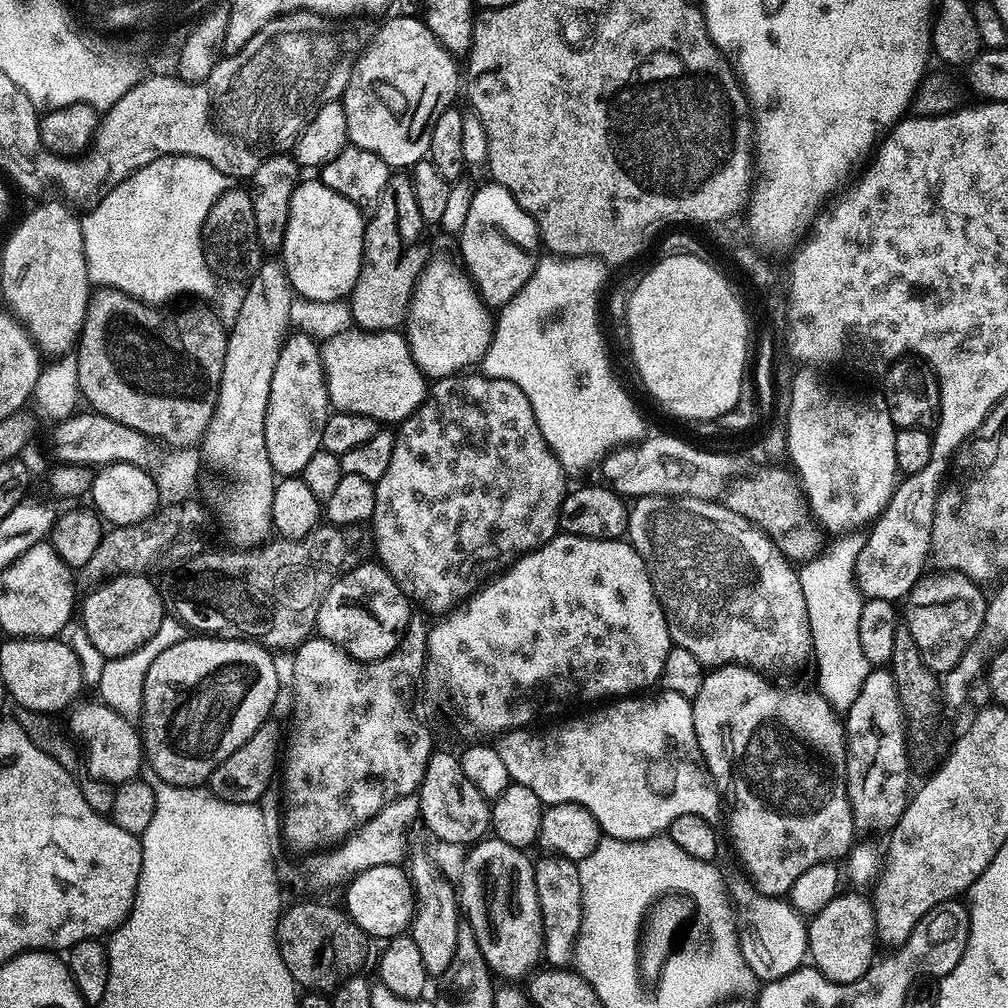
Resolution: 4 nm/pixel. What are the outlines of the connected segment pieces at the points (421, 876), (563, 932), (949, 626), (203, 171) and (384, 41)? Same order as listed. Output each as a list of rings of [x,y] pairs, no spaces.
[[[424,854],[414,855],[406,874],[413,893],[413,916],[410,935],[414,938],[422,954],[422,963],[426,965],[429,977],[443,977],[450,962],[454,962],[454,950],[458,946],[458,930],[462,926],[460,907],[455,885],[444,876],[439,866]]]
[[[547,857],[535,863],[535,888],[538,890],[539,912],[543,922],[543,959],[553,968],[571,965],[582,920],[582,888],[579,865],[564,857]]]
[[[940,572],[925,575],[913,586],[906,604],[909,604],[906,621],[914,643],[922,654],[929,670],[937,674],[949,672],[958,658],[974,642],[986,618],[988,600],[980,593],[981,585],[961,572]]]
[[[157,156],[154,162],[109,188],[85,211],[88,213],[80,216],[89,285],[125,292],[151,306],[164,306],[175,296],[214,295],[218,280],[204,257],[204,231],[211,208],[229,188],[230,177],[193,156]]]
[[[395,15],[377,30],[376,41],[373,44],[371,41],[361,51],[350,74],[342,103],[346,110],[349,145],[370,150],[370,154],[378,154],[378,158],[382,158],[389,169],[408,170],[427,157],[434,122],[438,122],[438,114],[442,114],[442,110],[453,107],[455,100],[452,99],[456,91],[462,88],[462,72],[456,69],[457,57],[444,48],[440,39],[424,25],[419,15]]]

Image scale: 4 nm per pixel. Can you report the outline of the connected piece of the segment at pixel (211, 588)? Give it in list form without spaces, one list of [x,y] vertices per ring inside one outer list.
[[[321,523],[301,540],[272,538],[259,546],[244,546],[240,552],[205,550],[159,573],[158,587],[165,609],[193,633],[225,640],[251,640],[269,650],[295,650],[313,635],[318,610],[334,582],[352,568],[365,563],[374,552],[374,536],[362,524]]]

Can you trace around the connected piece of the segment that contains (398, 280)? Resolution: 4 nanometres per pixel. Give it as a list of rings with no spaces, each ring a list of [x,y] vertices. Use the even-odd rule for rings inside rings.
[[[406,174],[389,175],[382,198],[371,209],[364,225],[364,257],[350,297],[355,327],[365,332],[391,332],[408,319],[408,307],[416,283],[430,259],[428,248],[420,235],[426,231],[422,210],[414,198],[412,179]]]

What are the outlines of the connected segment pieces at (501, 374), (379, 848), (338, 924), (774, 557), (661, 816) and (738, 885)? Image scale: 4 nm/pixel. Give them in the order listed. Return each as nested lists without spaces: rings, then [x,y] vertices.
[[[554,256],[537,259],[526,286],[499,309],[494,320],[492,340],[482,359],[483,375],[512,382],[526,394],[534,410],[534,418],[548,448],[566,470],[594,465],[613,448],[631,445],[646,436],[644,416],[636,409],[632,396],[616,381],[612,364],[608,361],[608,348],[600,333],[602,294],[600,287],[609,269],[604,261],[593,256]]]
[[[413,794],[410,796],[399,796],[394,802],[390,802],[378,814],[374,814],[369,820],[365,820],[355,831],[348,833],[337,843],[337,848],[329,852],[313,851],[313,856],[308,856],[300,864],[300,880],[308,888],[332,888],[335,884],[347,885],[353,876],[357,876],[362,870],[370,870],[374,866],[386,866],[387,864],[398,864],[404,854],[406,842],[406,826],[413,821],[416,822],[420,814],[420,797]]]
[[[304,900],[301,904],[290,905],[289,908],[287,905],[280,913],[280,921],[276,923],[276,945],[282,954],[282,962],[286,962],[286,970],[290,970],[301,989],[335,989],[336,985],[353,975],[359,969],[356,967],[364,960],[366,937],[363,930],[348,917],[347,912],[336,908],[331,908],[328,904],[319,904],[316,900]]]
[[[637,496],[631,501],[628,510],[628,531],[626,539],[629,544],[638,550],[642,562],[646,564],[646,574],[650,578],[650,586],[654,586],[654,594],[662,606],[662,614],[666,618],[666,626],[670,630],[670,638],[673,645],[682,650],[690,650],[698,662],[709,669],[718,668],[722,664],[741,662],[750,666],[764,668],[766,664],[776,664],[780,656],[789,656],[796,660],[799,656],[808,656],[812,639],[809,638],[808,615],[806,614],[806,602],[802,598],[802,586],[798,579],[797,569],[793,561],[781,554],[778,546],[765,534],[757,524],[751,524],[742,514],[734,514],[722,502],[703,500],[702,498],[686,496]]]
[[[657,692],[657,696],[636,694],[631,698],[613,699],[605,708],[596,708],[545,732],[517,730],[505,733],[499,739],[498,747],[509,781],[534,790],[546,806],[577,804],[590,810],[601,833],[614,840],[648,840],[651,836],[667,833],[670,822],[682,818],[682,814],[698,814],[698,818],[706,818],[708,824],[719,825],[722,797],[708,773],[694,734],[692,701],[682,694]]]
[[[747,875],[728,876],[726,891],[736,917],[736,932],[743,960],[755,979],[768,983],[785,977],[807,959],[808,929],[805,917],[787,899],[762,894]]]

